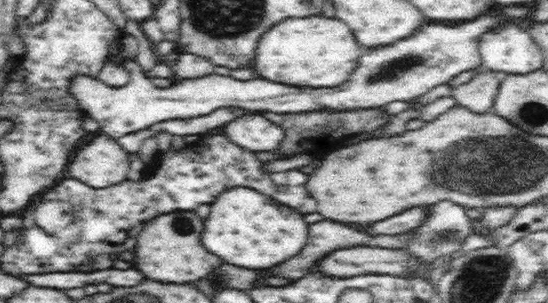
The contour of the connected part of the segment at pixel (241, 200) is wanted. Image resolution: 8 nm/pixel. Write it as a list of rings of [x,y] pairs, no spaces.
[[[229,189],[211,205],[211,213],[201,233],[203,247],[225,263],[247,269],[277,267],[301,253],[307,243],[307,223],[293,209],[277,205],[273,199],[253,189]]]

